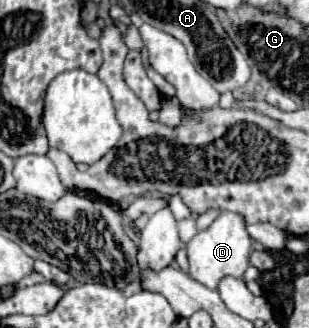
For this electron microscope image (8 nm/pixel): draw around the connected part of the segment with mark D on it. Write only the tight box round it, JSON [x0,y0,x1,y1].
[187,212,251,290]

